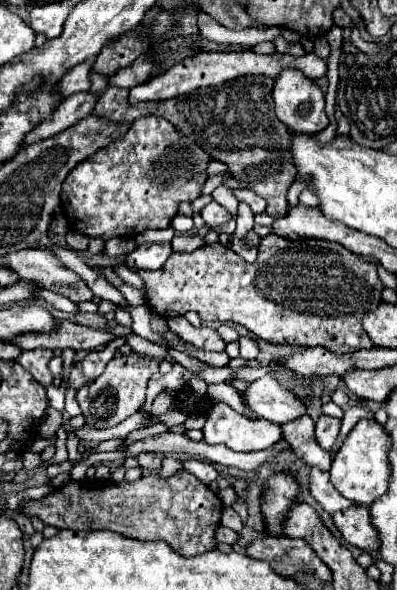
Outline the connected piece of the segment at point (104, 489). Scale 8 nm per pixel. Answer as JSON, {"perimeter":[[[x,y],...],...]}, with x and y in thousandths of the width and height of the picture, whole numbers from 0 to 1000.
{"perimeter":[[[466,797],[421,814],[406,814],[385,800],[330,820],[254,820],[244,827],[209,827],[199,817],[174,817],[108,847],[63,851],[48,864],[68,878],[98,878],[113,892],[149,898],[280,898],[360,919],[411,915],[446,939],[491,942],[542,932],[542,895],[552,892],[562,854],[537,831]]]}

